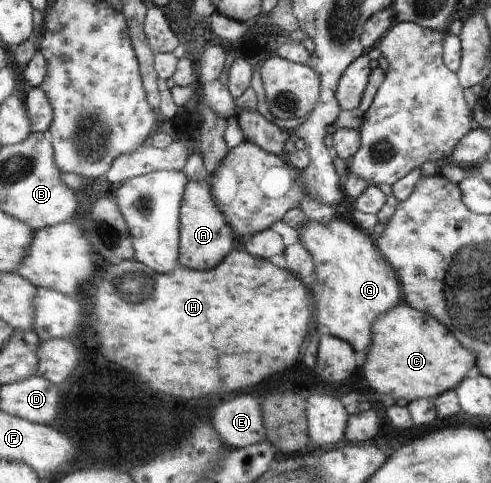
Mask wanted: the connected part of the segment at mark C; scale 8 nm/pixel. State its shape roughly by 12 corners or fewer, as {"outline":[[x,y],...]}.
{"outline":[[406,302],[371,326],[364,376],[396,401],[456,390],[475,355]]}

